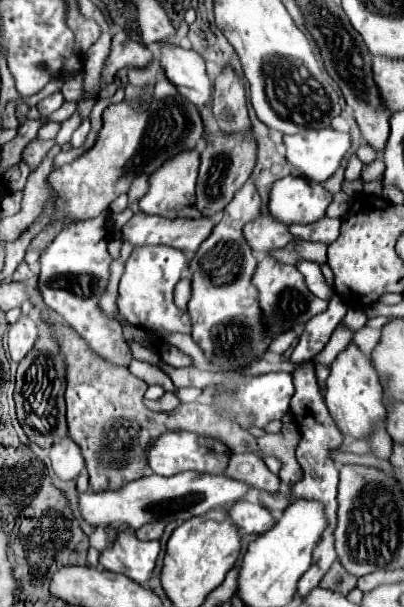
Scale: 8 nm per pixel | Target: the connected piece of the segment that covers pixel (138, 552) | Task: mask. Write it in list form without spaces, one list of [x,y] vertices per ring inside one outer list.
[[[119,533],[113,547],[101,553],[101,565],[107,571],[123,573],[141,585],[149,585],[157,557],[161,553],[159,541],[139,541],[129,533]]]

